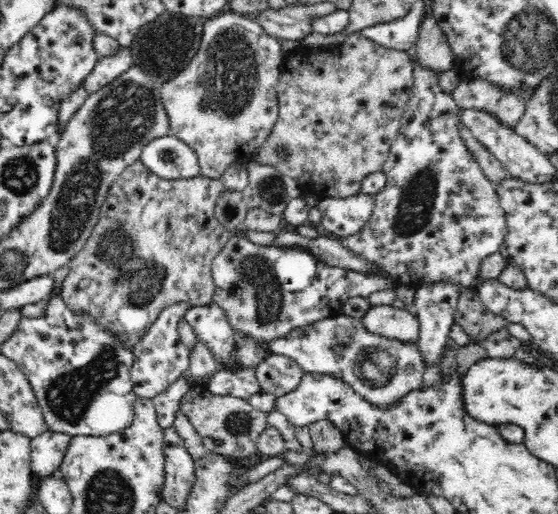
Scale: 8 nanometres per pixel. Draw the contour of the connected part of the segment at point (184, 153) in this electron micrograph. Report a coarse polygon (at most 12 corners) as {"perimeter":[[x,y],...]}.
{"perimeter":[[170,134],[141,162],[164,179],[201,175],[195,151]]}

